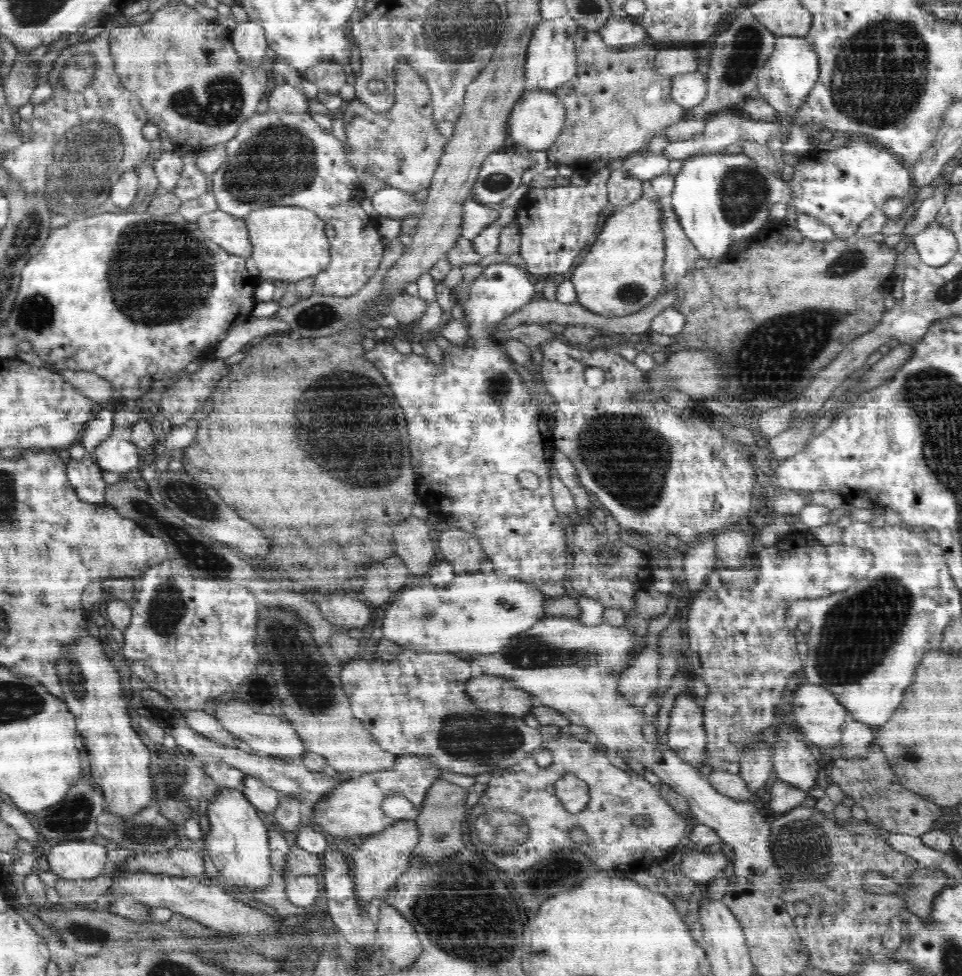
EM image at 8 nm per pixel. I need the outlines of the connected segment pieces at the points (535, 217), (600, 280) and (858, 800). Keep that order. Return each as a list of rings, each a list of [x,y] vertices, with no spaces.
[[[610,169],[586,175],[587,184],[570,185],[562,181],[558,187],[532,188],[517,207],[517,218],[521,235],[519,254],[524,258],[526,270],[535,280],[544,274],[569,274],[574,260],[598,226],[600,213],[608,204],[607,182]]]
[[[640,197],[628,206],[617,207],[602,226],[602,232],[595,240],[583,262],[569,274],[576,289],[577,302],[582,307],[604,318],[614,318],[634,314],[648,306],[662,288],[665,261],[662,209],[658,201]]]
[[[876,744],[870,745],[864,758],[835,755],[830,780],[838,784],[844,796],[852,798],[855,804],[864,808],[869,823],[891,833],[921,837],[927,830],[933,828],[934,822],[940,816],[946,813],[946,808],[904,788],[897,781],[884,752]]]

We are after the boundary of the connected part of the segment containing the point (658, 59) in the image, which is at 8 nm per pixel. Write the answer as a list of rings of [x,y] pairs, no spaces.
[[[670,46],[657,51],[654,62],[656,70],[666,77],[693,73],[703,69],[703,63],[694,50]]]

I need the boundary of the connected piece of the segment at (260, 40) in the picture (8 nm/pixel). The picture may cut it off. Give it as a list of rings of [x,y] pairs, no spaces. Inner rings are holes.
[[[256,19],[237,24],[231,34],[233,49],[246,66],[260,66],[268,50],[264,29]]]

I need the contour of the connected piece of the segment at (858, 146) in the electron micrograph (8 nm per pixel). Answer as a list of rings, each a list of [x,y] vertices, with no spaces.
[[[868,138],[849,141],[848,146],[830,152],[821,150],[820,146],[793,166],[795,173],[786,182],[792,189],[790,204],[798,214],[808,214],[826,224],[838,239],[858,235],[862,222],[880,209],[887,198],[898,197],[906,201],[911,198],[912,173],[904,162],[905,159]]]

